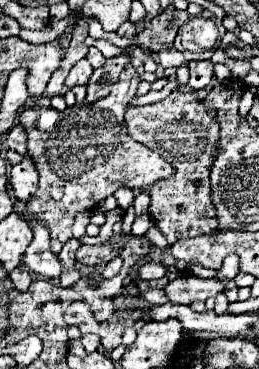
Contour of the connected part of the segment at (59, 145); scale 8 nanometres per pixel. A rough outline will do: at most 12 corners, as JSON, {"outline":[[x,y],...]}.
{"outline":[[128,64],[106,98],[18,120],[40,174],[28,208],[56,254],[78,212],[174,166],[136,142]]}

